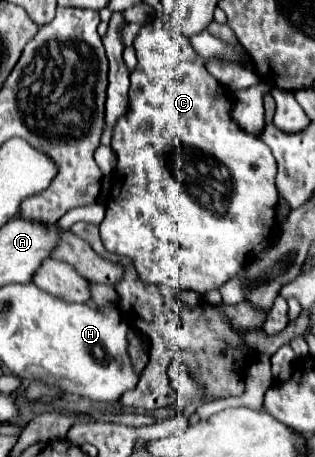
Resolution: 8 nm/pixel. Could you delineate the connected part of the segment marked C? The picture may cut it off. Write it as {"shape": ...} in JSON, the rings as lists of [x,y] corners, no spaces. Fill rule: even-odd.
{"shape":[[[153,20],[141,28],[141,38],[135,38],[133,46],[137,50],[137,66],[131,72],[129,112],[125,112],[125,116],[121,116],[121,120],[117,120],[113,128],[111,146],[117,154],[117,173],[113,178],[115,188],[111,188],[105,220],[101,222],[101,242],[107,248],[107,252],[129,258],[137,270],[139,280],[145,280],[147,284],[165,284],[173,290],[193,290],[193,292],[205,294],[207,290],[219,288],[223,282],[235,276],[239,268],[243,268],[249,260],[253,260],[257,252],[263,252],[265,248],[269,248],[275,242],[277,232],[273,230],[275,230],[275,216],[277,216],[275,214],[277,162],[273,160],[273,154],[269,152],[267,144],[263,144],[257,136],[243,132],[239,124],[231,118],[231,100],[227,96],[229,92],[223,90],[223,86],[207,72],[205,60],[193,50],[191,42],[185,36],[181,36],[175,30],[167,30],[159,20]],[[229,186],[233,188],[233,192],[229,198],[225,198],[225,192]]]}

